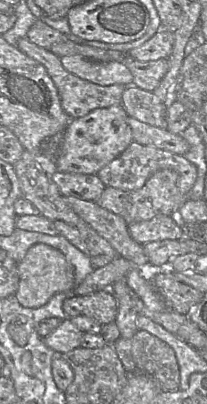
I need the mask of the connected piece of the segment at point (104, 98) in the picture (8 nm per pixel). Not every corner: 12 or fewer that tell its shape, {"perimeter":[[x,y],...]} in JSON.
{"perimeter":[[27,37],[16,47],[44,66],[71,119],[121,103],[125,86],[101,86],[65,70]]}

